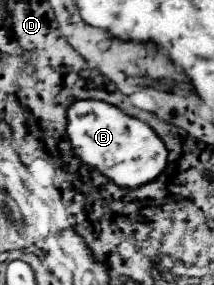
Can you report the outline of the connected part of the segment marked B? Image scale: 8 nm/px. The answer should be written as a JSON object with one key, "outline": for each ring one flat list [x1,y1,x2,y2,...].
{"outline":[[73,101,67,107,67,137,83,165,87,165,91,171,99,171,103,177,123,189,147,185,167,169,167,147,159,135,147,123,129,117,105,101]]}

